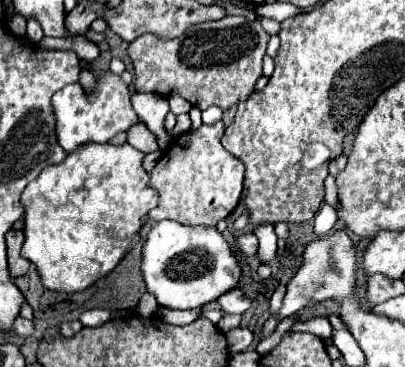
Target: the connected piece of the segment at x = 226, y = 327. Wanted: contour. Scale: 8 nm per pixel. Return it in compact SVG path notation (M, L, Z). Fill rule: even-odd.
M224 315L220 321L218 321L218 329L222 331L222 333L228 333L230 329L234 329L240 325L240 315Z

